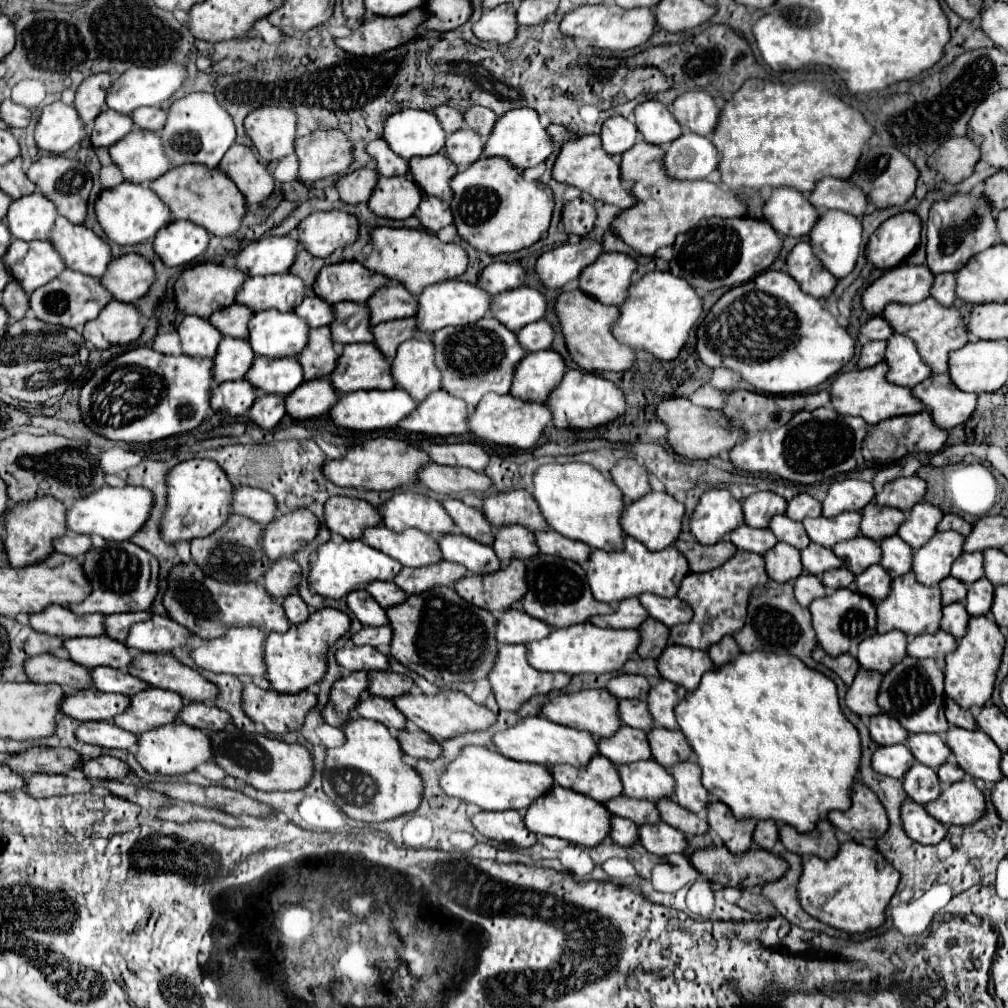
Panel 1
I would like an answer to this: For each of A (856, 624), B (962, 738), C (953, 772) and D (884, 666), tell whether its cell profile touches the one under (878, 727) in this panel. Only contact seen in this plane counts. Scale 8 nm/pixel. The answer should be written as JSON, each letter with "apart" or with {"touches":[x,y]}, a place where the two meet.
{"A":"apart","B":"apart","C":"apart","D":"apart"}

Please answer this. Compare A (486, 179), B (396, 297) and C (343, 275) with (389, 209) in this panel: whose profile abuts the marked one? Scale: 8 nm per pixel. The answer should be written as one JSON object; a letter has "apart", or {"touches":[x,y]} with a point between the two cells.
{"A":"apart","B":"apart","C":"apart"}

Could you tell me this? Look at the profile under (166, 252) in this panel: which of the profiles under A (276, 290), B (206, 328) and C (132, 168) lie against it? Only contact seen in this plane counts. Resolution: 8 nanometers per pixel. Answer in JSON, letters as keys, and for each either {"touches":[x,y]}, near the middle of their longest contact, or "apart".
{"A":"apart","B":"apart","C":"apart"}

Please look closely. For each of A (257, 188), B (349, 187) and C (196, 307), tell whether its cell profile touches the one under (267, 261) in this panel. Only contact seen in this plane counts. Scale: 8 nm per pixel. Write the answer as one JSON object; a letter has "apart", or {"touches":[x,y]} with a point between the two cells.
{"A":"apart","B":"apart","C":{"touches":[242,271]}}

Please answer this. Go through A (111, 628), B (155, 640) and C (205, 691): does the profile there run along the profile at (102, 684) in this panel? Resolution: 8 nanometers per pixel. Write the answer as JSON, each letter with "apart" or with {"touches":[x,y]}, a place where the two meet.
{"A":"apart","B":"apart","C":{"touches":[136,678]}}

